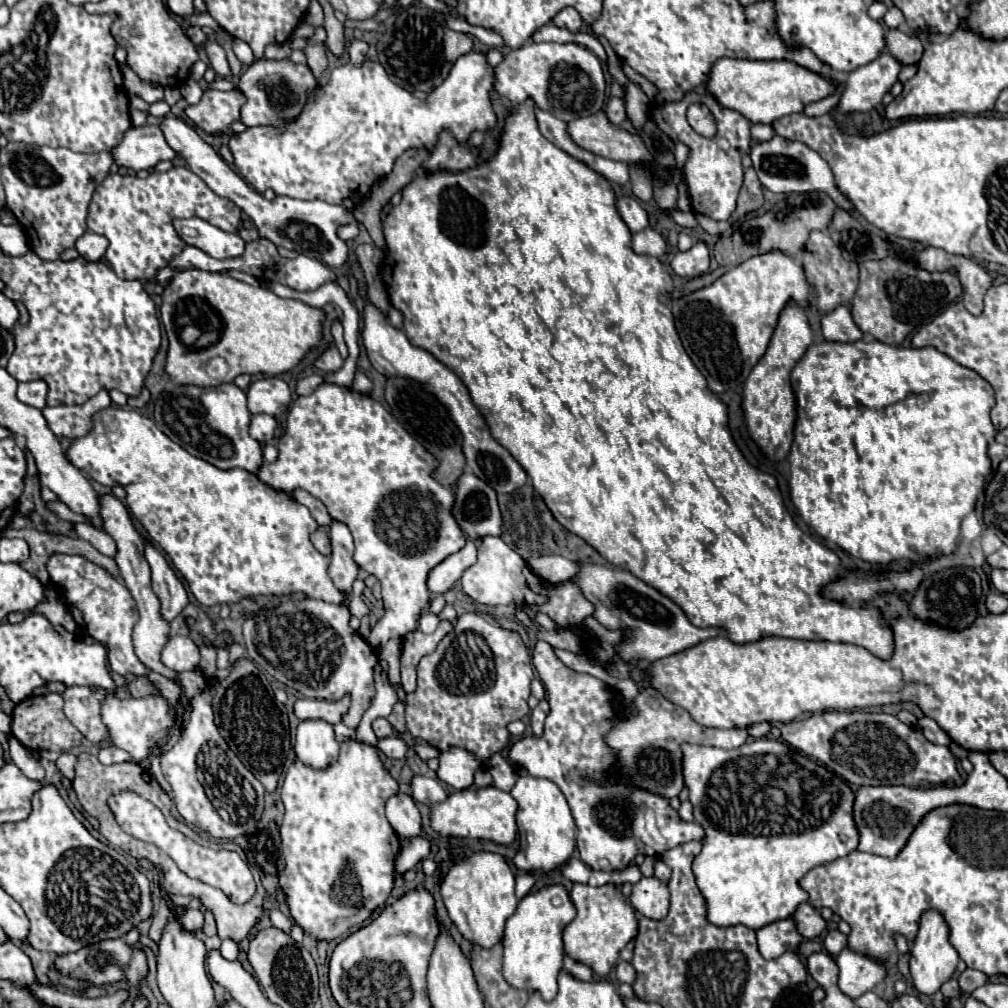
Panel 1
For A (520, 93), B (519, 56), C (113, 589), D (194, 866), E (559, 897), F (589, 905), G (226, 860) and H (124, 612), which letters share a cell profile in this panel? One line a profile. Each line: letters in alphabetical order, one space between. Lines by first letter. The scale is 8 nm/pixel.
A B
C H
D G
E
F

